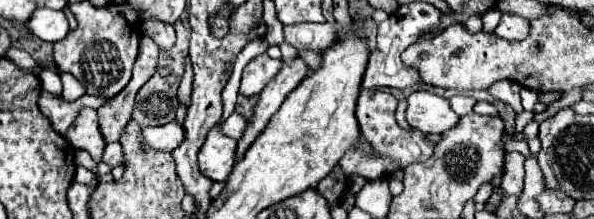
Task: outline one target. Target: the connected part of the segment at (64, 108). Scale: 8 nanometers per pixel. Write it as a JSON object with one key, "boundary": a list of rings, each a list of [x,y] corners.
{"boundary":[[[44,90],[42,96],[40,96],[38,106],[40,106],[42,114],[50,120],[52,128],[58,134],[64,134],[64,130],[72,124],[72,120],[78,116],[78,112],[82,108],[86,108],[86,106],[100,108],[104,102],[106,102],[104,96],[90,96],[90,94],[84,94],[82,98],[78,98],[74,102],[68,102],[62,96],[56,96],[56,94]]]}

